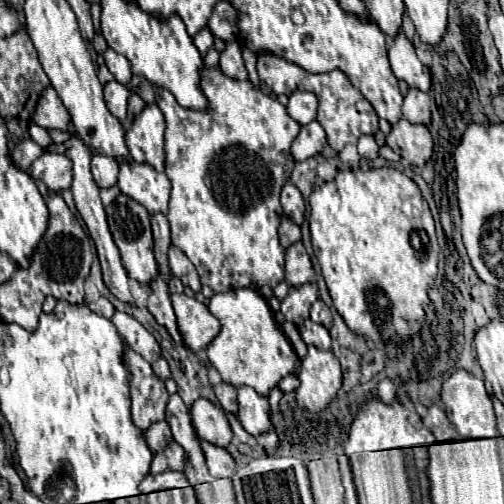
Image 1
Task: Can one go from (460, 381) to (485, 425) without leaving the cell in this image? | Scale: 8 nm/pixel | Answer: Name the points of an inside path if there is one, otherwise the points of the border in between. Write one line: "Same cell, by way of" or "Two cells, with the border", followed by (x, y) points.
Same cell, by way of (470, 405)

